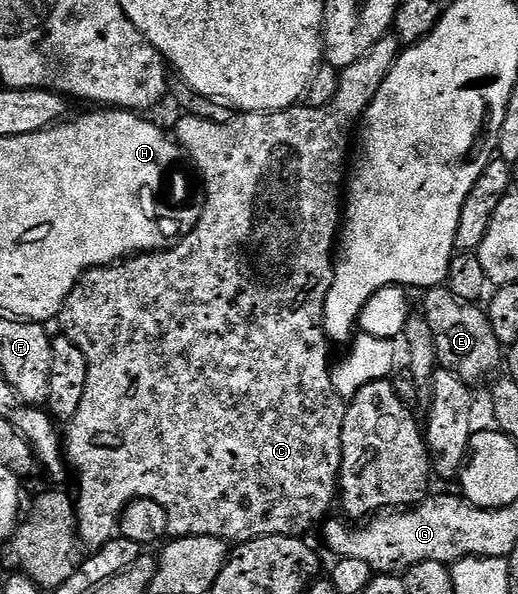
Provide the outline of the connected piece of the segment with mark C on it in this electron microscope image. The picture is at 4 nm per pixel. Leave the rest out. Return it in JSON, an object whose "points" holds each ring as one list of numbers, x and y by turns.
{"points":[[382,37,366,57,340,72,339,93,333,103,325,107,308,109,306,104,300,103,279,113,240,112,229,123,209,123,209,119,180,116,173,136,202,180,205,200,201,219,170,249,140,253,126,261,91,269,75,284,69,299,65,299,57,319,63,324,63,336,81,347,81,355,85,355,89,367,81,407,66,426,67,433,65,429,65,461,70,472,71,469,75,472,73,500,79,540,86,548,88,545,88,550,99,549,118,534,119,516,127,504,136,499,153,499,153,503,165,507,169,519,167,532,172,538,216,537,228,543,242,543,258,537,303,535,306,529,315,524,316,528,330,514,327,512,331,504,337,501,342,428,348,402,333,387,333,361,327,358,329,338,323,329,323,308,335,278,333,254,341,232,341,198,345,193,343,164,349,161,347,133,356,132,400,52,398,37]]}

